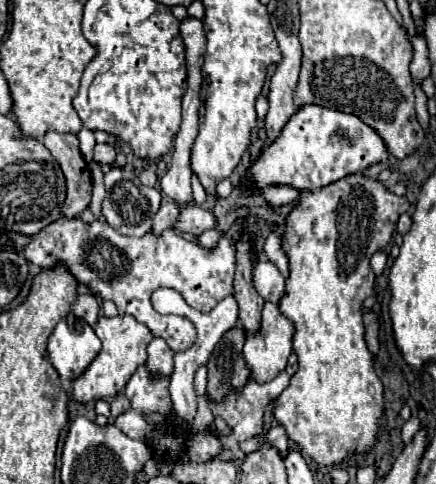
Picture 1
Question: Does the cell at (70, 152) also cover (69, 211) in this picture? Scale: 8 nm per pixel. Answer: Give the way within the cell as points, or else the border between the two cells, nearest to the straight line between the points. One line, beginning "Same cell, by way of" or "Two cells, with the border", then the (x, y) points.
Same cell, by way of (72, 183)

